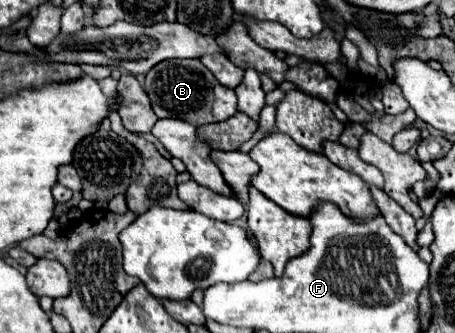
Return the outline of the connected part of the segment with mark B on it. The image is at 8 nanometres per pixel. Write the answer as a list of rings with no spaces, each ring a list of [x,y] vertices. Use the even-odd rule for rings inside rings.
[[[165,60],[145,76],[145,92],[159,118],[181,118],[193,126],[223,122],[237,112],[237,96],[231,88],[221,88],[215,76],[199,60]]]

